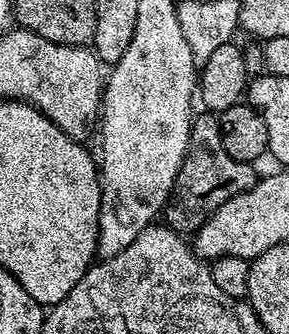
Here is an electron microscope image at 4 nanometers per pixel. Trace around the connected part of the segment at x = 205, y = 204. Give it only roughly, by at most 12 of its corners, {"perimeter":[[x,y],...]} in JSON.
{"perimeter":[[193,117],[163,209],[178,234],[251,190],[252,163],[223,150],[220,119]]}

